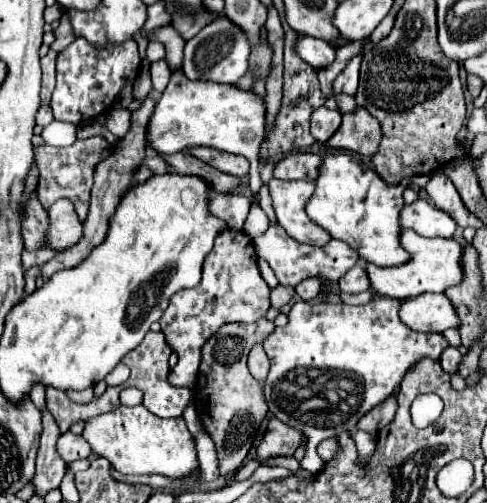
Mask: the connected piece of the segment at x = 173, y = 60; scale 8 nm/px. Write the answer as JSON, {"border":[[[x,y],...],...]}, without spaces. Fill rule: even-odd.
{"border":[[[169,25],[161,27],[155,35],[149,37],[149,41],[161,41],[167,47],[167,65],[171,69],[171,73],[175,69],[181,69],[181,61],[183,61],[183,45],[185,41],[179,37],[179,33],[175,33],[175,29],[171,29]]]}

